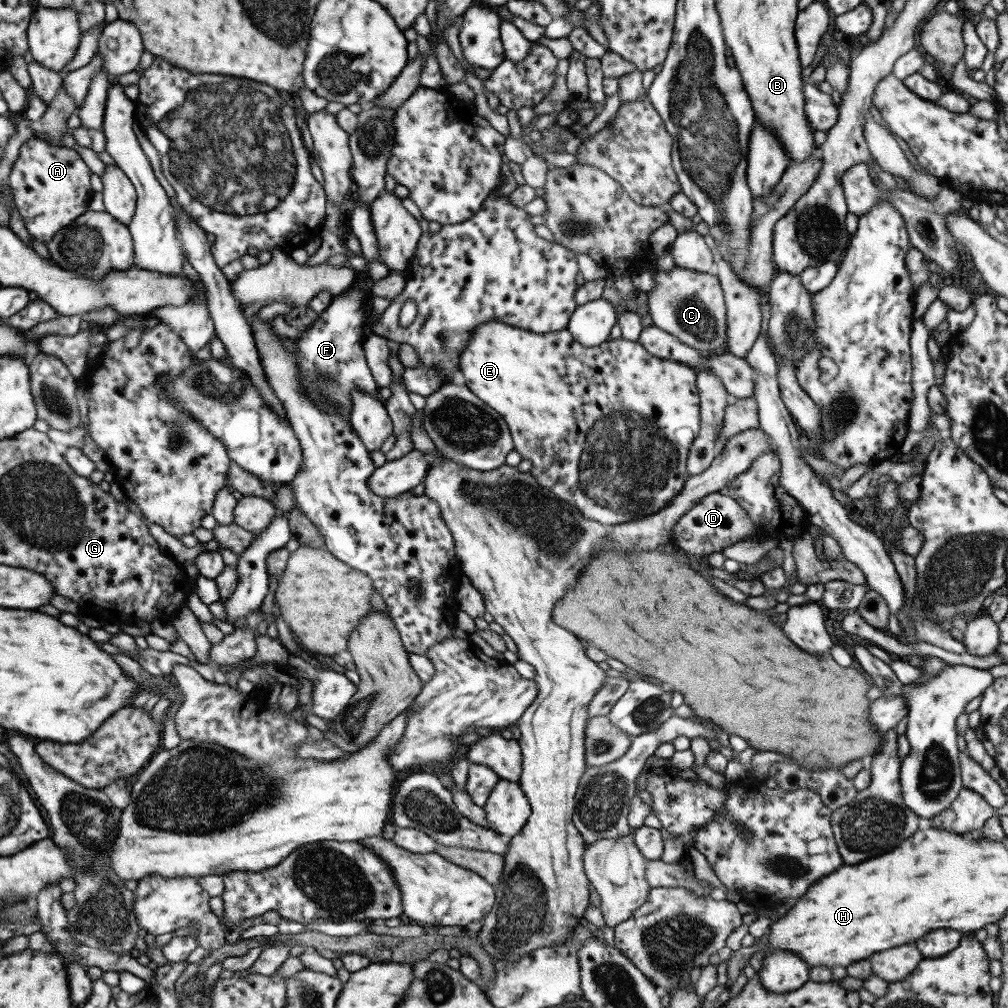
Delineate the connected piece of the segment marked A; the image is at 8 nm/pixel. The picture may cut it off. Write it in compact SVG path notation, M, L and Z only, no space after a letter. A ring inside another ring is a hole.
M36 136L21 146L8 180L14 204L31 238L47 245L62 229L71 227L78 216L88 211L86 201L92 193L91 173L80 154L69 147L57 149Z

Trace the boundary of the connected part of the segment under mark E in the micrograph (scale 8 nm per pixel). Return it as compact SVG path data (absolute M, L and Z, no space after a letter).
M488 321L482 324L479 324L477 327L474 327L472 331L472 336L470 336L470 342L466 346L464 353L460 355L459 358L459 370L464 375L464 380L466 380L465 385L480 399L483 400L488 406L491 406L498 414L502 415L502 418L507 422L508 428L511 432L511 437L513 438L513 443L515 450L518 451L518 454L522 456L523 459L530 460L533 467L531 473L534 478L538 480L538 484L542 488L550 489L556 496L559 496L562 500L570 501L573 504L573 507L579 512L582 513L586 518L592 520L598 520L600 524L622 524L629 520L639 519L643 516L650 516L655 512L658 512L661 508L664 508L666 505L670 504L670 501L678 496L678 493L684 488L686 480L689 478L687 471L687 454L689 448L692 446L694 437L699 432L701 416L699 415L699 390L697 389L697 371L692 367L685 365L684 363L678 361L672 361L668 359L661 359L656 356L652 356L650 353L642 347L638 342L632 342L625 339L609 339L607 342L600 344L599 346L594 346L592 348L586 348L582 344L578 344L574 338L572 338L570 331L566 328L561 331L556 332L546 332L546 334L536 334L536 332L530 332L524 330L523 328L516 328L510 326L509 324L504 324L502 321Z

